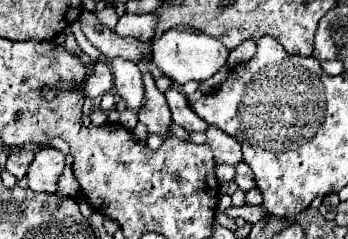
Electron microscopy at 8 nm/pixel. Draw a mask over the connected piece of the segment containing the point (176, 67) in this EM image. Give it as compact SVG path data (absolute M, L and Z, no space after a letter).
M180 26L180 28L172 28L168 30L162 38L152 40L152 60L154 64L164 72L164 76L168 76L172 82L176 84L186 84L190 80L196 82L204 82L208 78L212 78L228 60L230 50L216 38L192 30L188 26Z

